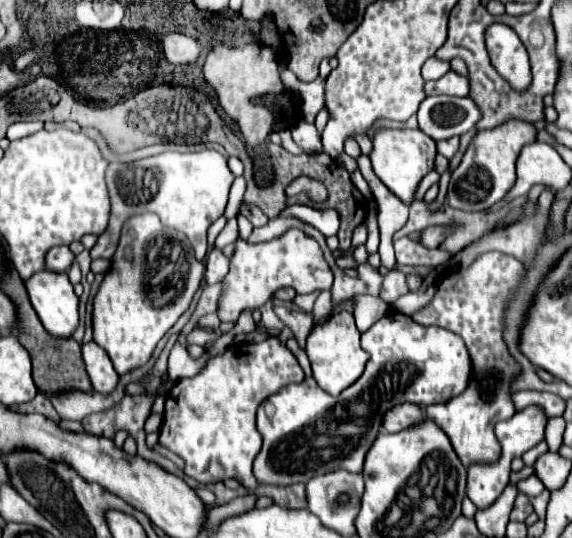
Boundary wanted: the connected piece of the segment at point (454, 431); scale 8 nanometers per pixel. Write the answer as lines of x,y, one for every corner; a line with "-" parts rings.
499,251
483,253
475,259
469,269
463,269
455,275
441,275
439,289
435,299
413,315
413,319
421,325
441,325
451,333
457,333
471,355
473,373
469,387
443,405
429,405
425,415
433,419
449,437
455,453
459,455
465,467
473,463
495,463
501,455
501,445
495,437
495,423
511,419
515,407
511,403
511,379
519,373
519,365
509,355
503,343
503,309
511,295
511,289
517,285
523,275
523,265

